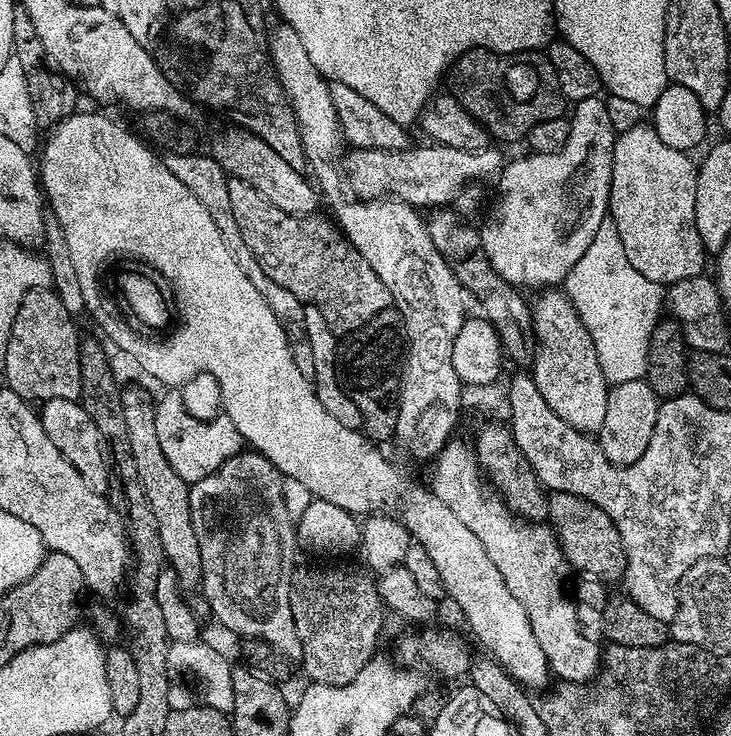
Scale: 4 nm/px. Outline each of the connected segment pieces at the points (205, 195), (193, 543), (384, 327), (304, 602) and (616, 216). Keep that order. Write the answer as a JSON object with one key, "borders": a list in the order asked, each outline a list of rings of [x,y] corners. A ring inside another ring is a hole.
{"borders":[[[[203,154],[195,156],[165,155],[163,161],[170,170],[170,174],[174,174],[174,178],[178,178],[178,182],[182,182],[182,186],[186,186],[186,190],[190,190],[190,194],[194,194],[194,198],[198,198],[198,202],[202,202],[202,206],[206,206],[206,211],[210,213],[210,218],[214,218],[214,226],[218,226],[230,254],[234,254],[234,258],[240,269],[246,274],[246,278],[250,278],[250,282],[254,282],[258,294],[262,294],[262,298],[266,298],[270,310],[274,310],[274,314],[284,325],[284,333],[294,358],[294,366],[298,366],[298,370],[302,370],[302,374],[307,380],[314,381],[314,353],[310,351],[310,338],[306,338],[304,305],[298,298],[294,298],[294,294],[290,294],[290,290],[282,290],[282,286],[278,286],[278,282],[274,282],[274,278],[270,278],[266,274],[266,270],[262,270],[262,266],[258,266],[254,254],[250,254],[250,246],[246,246],[246,242],[242,242],[242,230],[238,230],[238,222],[234,222],[234,210],[230,210],[230,186],[228,185],[230,177],[224,171],[224,167],[211,154],[205,154],[205,156]]],[[[125,387],[120,401],[124,407],[126,430],[130,434],[130,454],[134,454],[138,479],[142,481],[142,490],[146,490],[146,502],[150,502],[150,510],[154,510],[154,519],[158,522],[158,538],[162,538],[167,567],[172,567],[171,575],[181,589],[191,594],[202,584],[202,554],[190,510],[190,486],[174,471],[174,466],[166,462],[166,454],[162,454],[158,430],[154,430],[156,405],[153,397],[148,397],[140,388]]],[[[390,306],[356,332],[350,332],[339,341],[336,349],[336,377],[342,390],[358,406],[362,414],[365,436],[377,446],[384,446],[396,434],[400,381],[406,361],[406,333],[404,319],[395,306]]],[[[312,564],[309,568],[293,567],[290,582],[290,610],[294,614],[294,630],[302,642],[300,660],[307,678],[314,684],[342,686],[354,682],[358,674],[377,655],[376,643],[384,628],[386,607],[380,600],[376,580],[363,567],[343,568],[340,564]]],[[[642,122],[634,130],[613,139],[608,178],[608,211],[622,238],[622,250],[638,274],[662,286],[694,278],[705,271],[704,243],[695,226],[695,184],[697,161],[658,138],[651,123]]]]}

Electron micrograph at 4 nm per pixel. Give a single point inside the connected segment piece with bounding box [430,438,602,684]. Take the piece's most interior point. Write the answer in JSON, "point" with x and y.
{"point":[527,554]}

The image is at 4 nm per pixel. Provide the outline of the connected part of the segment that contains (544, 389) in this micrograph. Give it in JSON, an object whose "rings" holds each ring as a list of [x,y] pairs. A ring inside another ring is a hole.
{"rings":[[[544,290],[537,296],[540,297],[530,304],[530,332],[534,337],[530,375],[538,386],[538,394],[546,398],[546,406],[550,406],[550,410],[554,410],[554,414],[558,414],[566,426],[572,426],[579,432],[599,433],[602,422],[606,419],[610,385],[602,374],[598,350],[594,350],[590,332],[586,330],[570,298],[563,291]]]}

